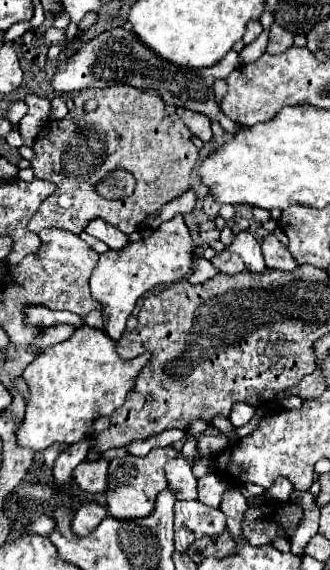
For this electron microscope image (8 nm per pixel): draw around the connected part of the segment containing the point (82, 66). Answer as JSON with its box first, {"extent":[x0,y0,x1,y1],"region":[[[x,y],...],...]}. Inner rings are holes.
{"extent":[53,27,239,135],"region":[[[113,27],[103,33],[99,33],[95,39],[91,39],[85,47],[79,49],[79,53],[65,63],[61,63],[59,71],[53,77],[55,89],[89,89],[89,87],[111,87],[111,85],[133,85],[137,89],[151,89],[159,93],[159,97],[165,101],[165,105],[185,107],[191,111],[199,111],[211,119],[217,119],[219,125],[235,135],[239,133],[239,123],[229,121],[229,117],[219,111],[213,85],[217,79],[227,79],[231,71],[239,67],[239,55],[235,51],[229,51],[217,65],[207,69],[183,69],[179,65],[171,65],[169,61],[159,61],[151,49],[147,49],[135,33],[131,33],[129,27]]]}

